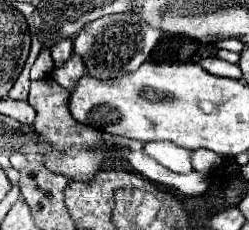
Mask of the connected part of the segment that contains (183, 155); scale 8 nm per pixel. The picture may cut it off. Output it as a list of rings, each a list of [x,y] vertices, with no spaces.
[[[148,142],[144,150],[162,166],[168,166],[168,170],[176,174],[192,172],[192,150],[188,148],[176,146],[174,142]]]

